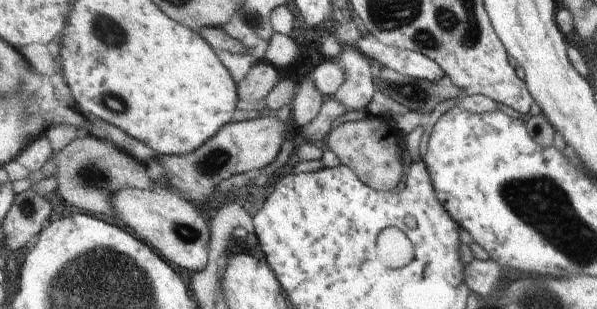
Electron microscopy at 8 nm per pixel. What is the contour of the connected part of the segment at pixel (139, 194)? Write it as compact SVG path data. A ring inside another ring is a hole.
M129 187L116 193L112 201L125 225L132 228L149 246L159 250L168 261L187 271L193 270L193 273L209 266L212 226L190 199L169 190Z

